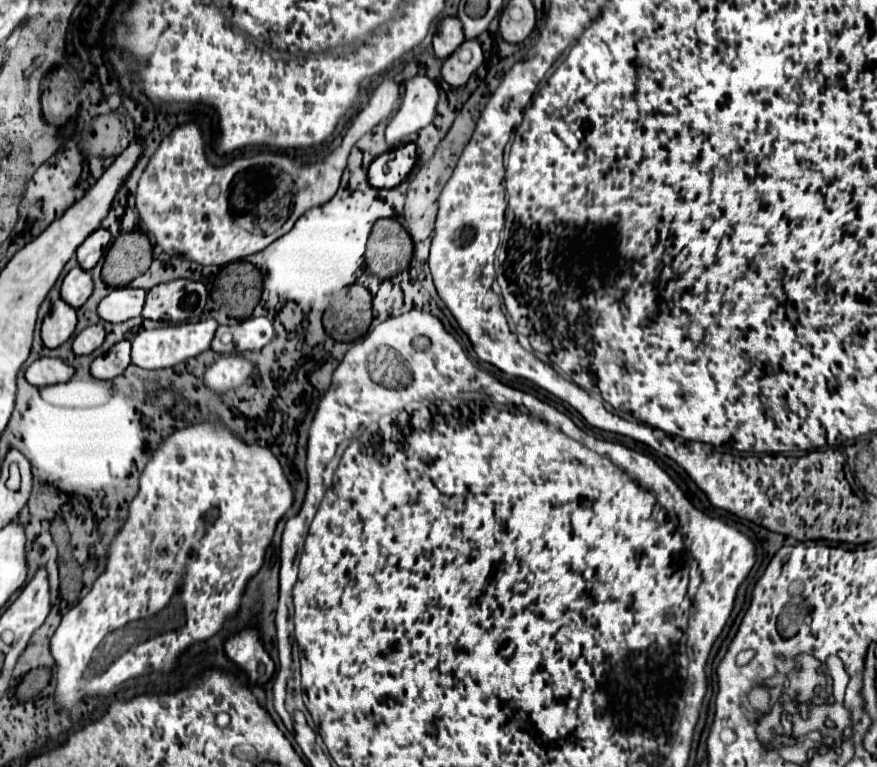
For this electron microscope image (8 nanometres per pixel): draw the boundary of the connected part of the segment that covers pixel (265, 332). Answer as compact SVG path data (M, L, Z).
M251 316L237 324L219 326L211 348L221 354L261 350L273 338L273 326L265 316Z

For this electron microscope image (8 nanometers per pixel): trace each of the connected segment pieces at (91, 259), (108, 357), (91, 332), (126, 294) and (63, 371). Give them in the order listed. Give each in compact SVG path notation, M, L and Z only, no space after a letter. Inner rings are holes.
M99 228L97 232L89 234L89 238L77 248L77 260L79 260L81 268L91 270L99 262L99 258L105 252L105 246L109 244L109 238L111 236L105 228Z
M121 340L107 354L97 356L91 362L91 374L99 380L111 380L111 378L123 374L123 370L129 364L131 364L131 342Z
M101 324L95 326L87 326L83 332L79 332L73 340L73 352L83 356L83 354L91 354L95 348L99 348L105 340L105 330Z
M113 288L109 296L99 302L99 316L107 322L125 322L129 318L141 316L145 306L145 290L141 288Z
M39 358L35 360L27 372L25 378L33 386L47 386L47 384L59 384L59 382L69 382L71 376L75 374L73 366L67 364L61 358Z

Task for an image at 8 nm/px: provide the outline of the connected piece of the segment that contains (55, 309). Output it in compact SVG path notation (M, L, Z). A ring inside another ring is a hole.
M55 300L49 314L43 318L43 326L41 326L43 344L47 348L61 346L73 334L75 324L77 324L75 308L71 308L63 300Z

